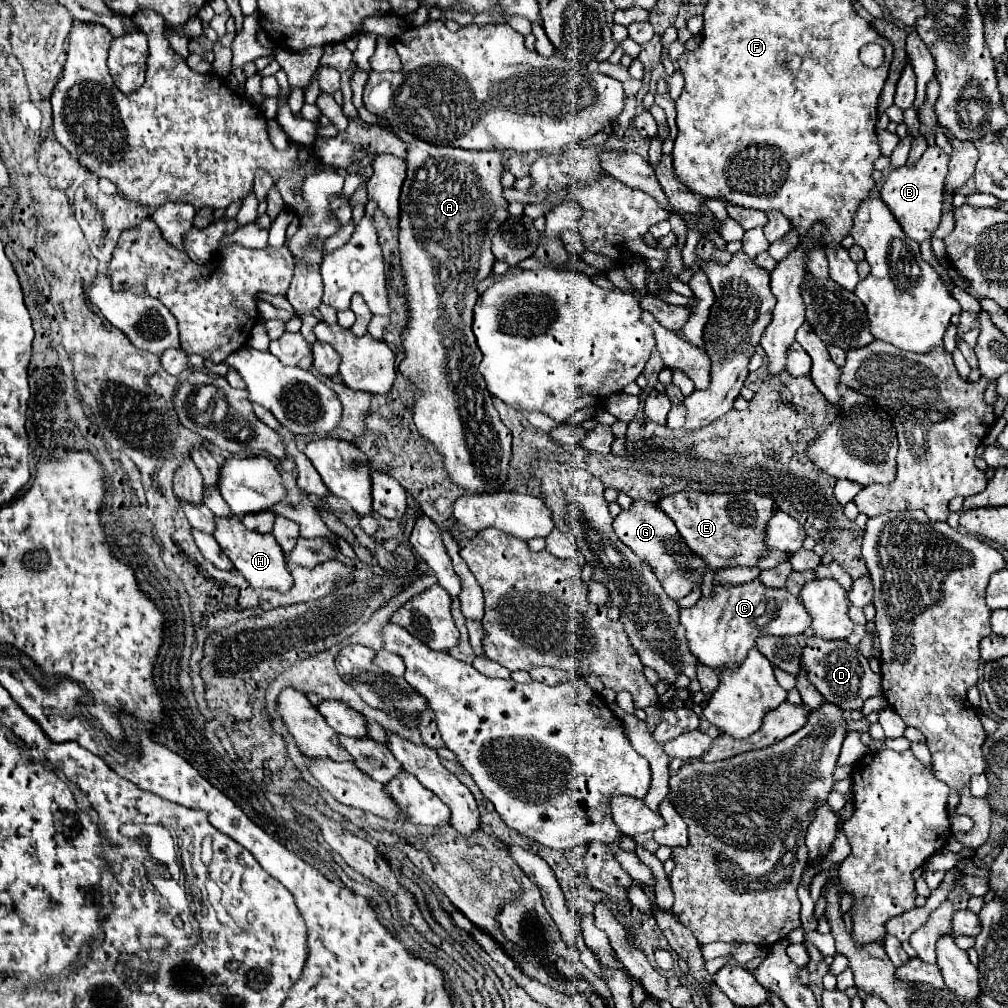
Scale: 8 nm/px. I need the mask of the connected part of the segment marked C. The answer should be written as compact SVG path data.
M759 580L743 586L713 588L709 600L699 600L693 608L679 610L679 622L685 626L689 648L699 662L715 670L739 666L747 650L755 646L755 640L765 634L773 636L801 636L811 626L801 600L789 594L785 588L765 588Z

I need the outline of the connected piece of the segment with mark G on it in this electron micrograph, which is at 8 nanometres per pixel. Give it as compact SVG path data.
M637 500L635 504L631 504L631 508L619 512L613 522L613 528L621 542L627 544L643 562L651 566L669 598L681 600L695 586L701 584L707 570L707 562L703 562L703 558L699 558L697 554L691 554L691 548L685 546L683 538L679 538L675 524L655 504L647 500Z

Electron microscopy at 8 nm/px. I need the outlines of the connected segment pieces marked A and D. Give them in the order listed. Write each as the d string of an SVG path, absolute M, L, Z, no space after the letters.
M407 132L397 134L407 144L407 178L401 188L399 222L401 278L405 284L407 324L401 332L405 358L399 364L399 372L415 386L413 422L419 434L443 456L443 468L449 480L467 494L495 494L501 492L507 482L511 462L511 432L493 408L491 394L487 392L483 376L477 370L481 362L481 350L475 344L471 322L473 306L479 296L477 284L491 274L495 264L491 238L499 224L509 216L507 200L501 188L501 176L505 168L503 152L435 146Z
M805 636L801 668L807 672L807 678L819 690L819 694L827 702L843 708L845 712L861 710L867 698L881 694L881 674L875 674L869 668L869 660L859 652L857 646L849 644L847 640L825 640L819 636Z

